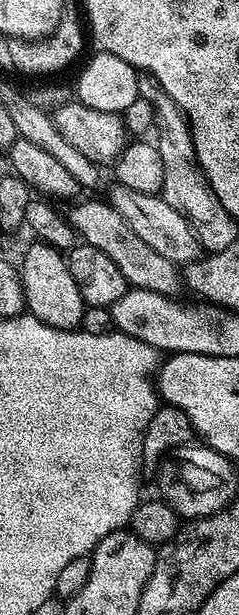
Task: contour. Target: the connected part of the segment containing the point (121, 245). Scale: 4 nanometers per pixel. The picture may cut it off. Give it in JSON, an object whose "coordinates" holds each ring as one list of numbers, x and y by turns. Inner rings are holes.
{"coordinates":[[76,200,74,203,76,205,71,205,68,209,65,209,65,216,68,223,71,225,73,231,78,234,78,240,85,245,92,245,93,247,97,247,97,251,102,251,104,255,109,255,109,259,113,259,113,263,117,263,117,267,121,270,121,275,125,275,125,279,127,280,128,286,137,288,137,289,144,289,145,291,157,291,157,295,165,295,166,297,178,298,180,294,179,292,184,292,185,289,185,281,184,278,181,276,181,269,180,266,175,265,169,259,165,259,165,255,159,254,157,251,153,251,153,247,149,247,149,243,144,243,140,237,134,233,133,227,129,227,129,223,125,223,125,219,121,219,121,215,116,209,110,205,106,200,103,201,79,201]]}

